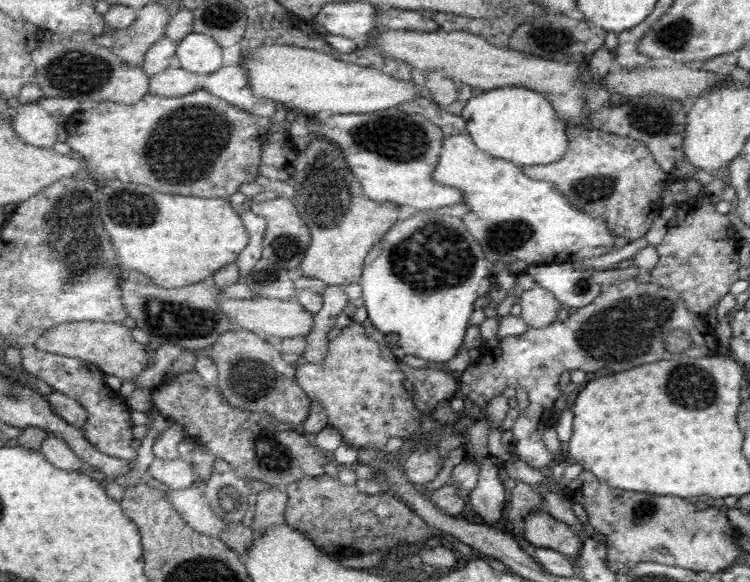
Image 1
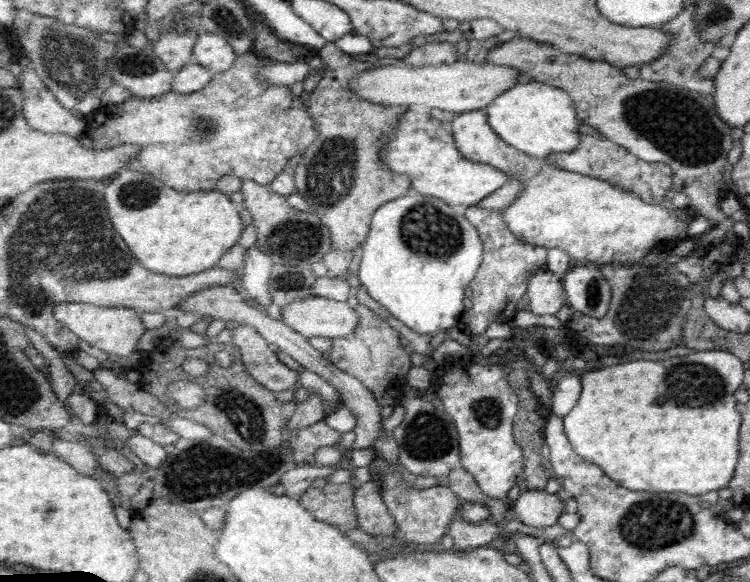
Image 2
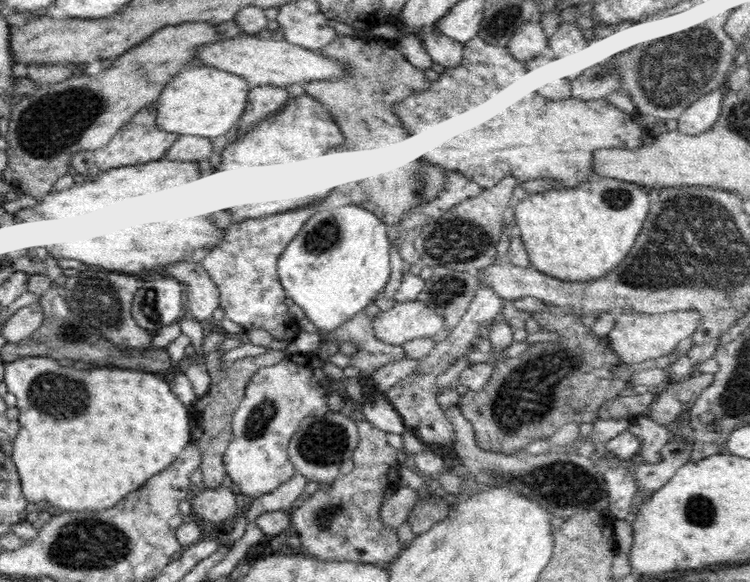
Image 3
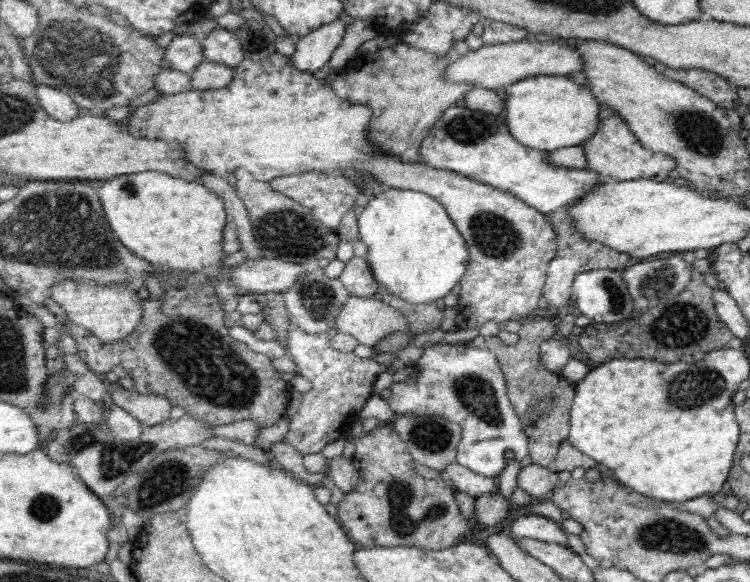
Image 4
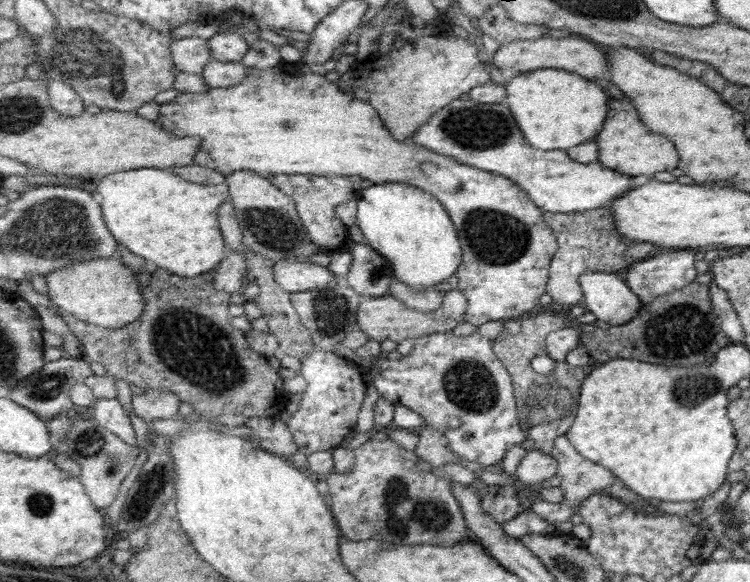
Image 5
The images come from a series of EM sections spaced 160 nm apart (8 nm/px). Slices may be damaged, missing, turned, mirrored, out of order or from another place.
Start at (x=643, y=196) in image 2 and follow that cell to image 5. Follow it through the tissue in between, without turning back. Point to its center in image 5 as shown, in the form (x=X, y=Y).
(x=626, y=146)

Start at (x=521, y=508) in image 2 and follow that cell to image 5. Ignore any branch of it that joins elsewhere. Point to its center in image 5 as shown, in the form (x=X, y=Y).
(x=536, y=467)

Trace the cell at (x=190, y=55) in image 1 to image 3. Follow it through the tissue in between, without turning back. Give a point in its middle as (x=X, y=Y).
(x=527, y=41)

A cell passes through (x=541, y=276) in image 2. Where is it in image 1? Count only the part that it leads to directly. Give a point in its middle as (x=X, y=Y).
(x=540, y=308)

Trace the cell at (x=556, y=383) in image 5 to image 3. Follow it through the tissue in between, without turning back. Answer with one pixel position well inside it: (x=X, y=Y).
(x=209, y=417)

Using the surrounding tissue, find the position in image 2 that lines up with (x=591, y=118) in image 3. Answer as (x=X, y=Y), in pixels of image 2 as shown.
(x=160, y=111)

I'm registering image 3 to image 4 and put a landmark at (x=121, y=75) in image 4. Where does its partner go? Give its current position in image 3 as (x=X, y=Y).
(x=630, y=82)

